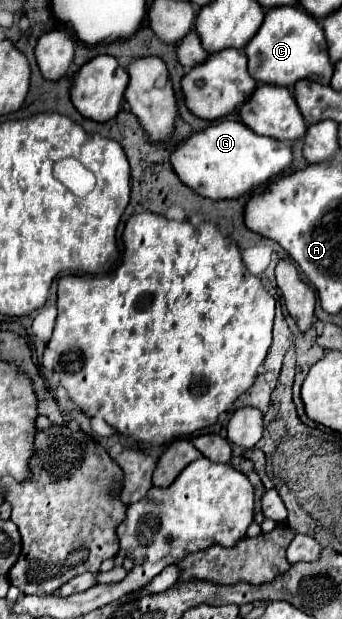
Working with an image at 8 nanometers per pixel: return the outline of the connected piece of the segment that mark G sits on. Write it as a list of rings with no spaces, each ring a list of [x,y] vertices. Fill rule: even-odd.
[[[224,119],[224,121],[212,123],[204,131],[196,131],[188,139],[180,141],[170,151],[170,163],[186,187],[190,187],[194,193],[198,193],[202,197],[216,201],[216,199],[236,199],[244,193],[250,193],[254,187],[268,183],[270,179],[274,179],[276,175],[280,175],[284,169],[290,167],[292,151],[288,145],[280,145],[280,141],[276,141],[272,137],[262,137],[262,135],[252,133],[252,129],[248,129],[240,121]]]

